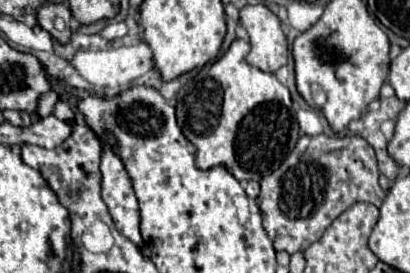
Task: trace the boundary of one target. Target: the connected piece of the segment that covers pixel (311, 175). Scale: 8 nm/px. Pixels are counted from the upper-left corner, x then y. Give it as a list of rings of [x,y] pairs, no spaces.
[[[301,136],[293,148],[293,152],[285,158],[279,170],[271,172],[261,180],[261,194],[257,198],[263,226],[273,240],[275,250],[285,250],[289,254],[303,252],[307,246],[317,242],[327,226],[343,214],[349,206],[357,202],[369,202],[381,206],[385,198],[385,190],[379,186],[379,170],[375,150],[361,136]]]

